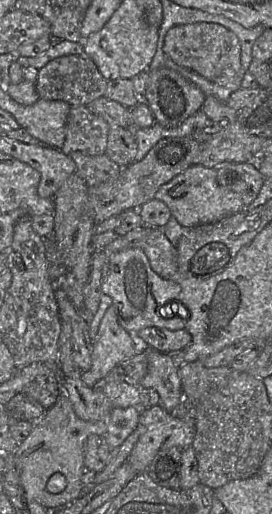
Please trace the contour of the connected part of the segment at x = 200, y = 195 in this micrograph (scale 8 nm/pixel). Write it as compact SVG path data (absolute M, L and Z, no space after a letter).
M198 164L191 165L163 184L156 192L155 198L164 202L172 217L184 227L217 222L243 209L239 195L218 183L216 170Z

